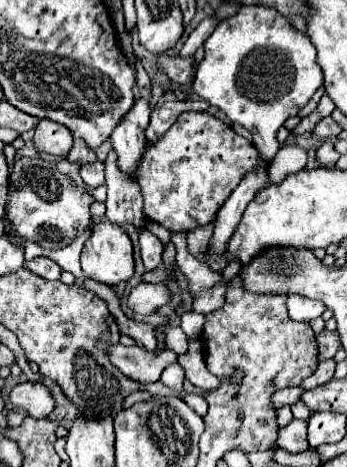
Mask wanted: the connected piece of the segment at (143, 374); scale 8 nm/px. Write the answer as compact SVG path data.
M117 343L109 345L109 359L129 379L139 383L155 383L159 381L161 371L177 361L177 355L169 349L161 353L151 353L147 349L139 349L137 345L125 347Z

